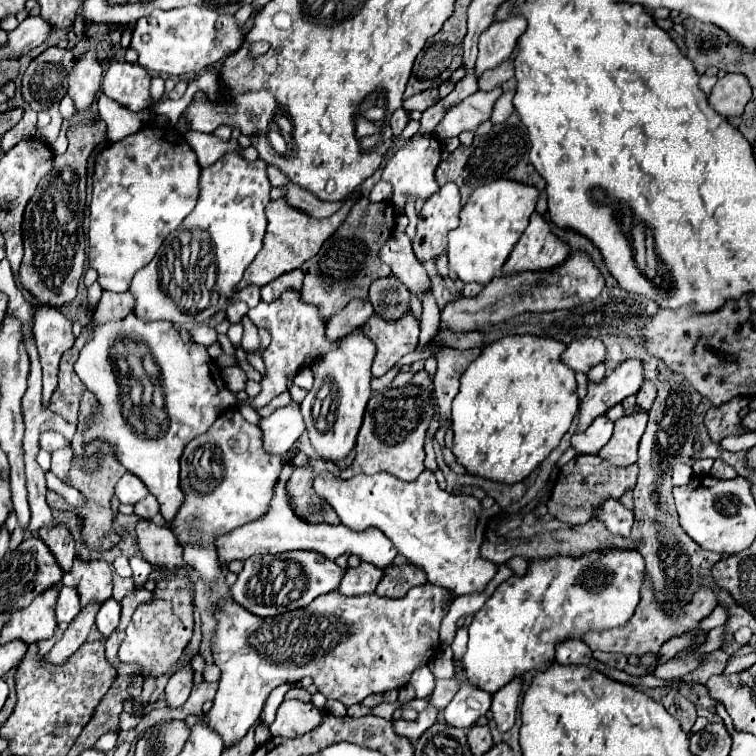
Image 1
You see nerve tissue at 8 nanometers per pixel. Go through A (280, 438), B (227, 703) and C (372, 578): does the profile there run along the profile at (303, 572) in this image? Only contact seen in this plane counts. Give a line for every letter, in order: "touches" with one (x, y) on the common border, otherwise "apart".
A: apart
B: touches (281, 613)
C: touches (340, 580)

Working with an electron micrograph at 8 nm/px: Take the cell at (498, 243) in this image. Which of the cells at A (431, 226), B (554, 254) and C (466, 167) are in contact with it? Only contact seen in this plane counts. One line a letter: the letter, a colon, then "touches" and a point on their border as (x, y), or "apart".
A: touches (453, 229)
B: touches (517, 241)
C: touches (496, 180)

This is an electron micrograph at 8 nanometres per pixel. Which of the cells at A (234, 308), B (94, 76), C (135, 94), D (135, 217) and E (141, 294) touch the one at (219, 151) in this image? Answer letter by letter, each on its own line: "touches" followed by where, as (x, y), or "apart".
A: apart
B: apart
C: apart
D: touches (192, 149)
E: touches (226, 154)

